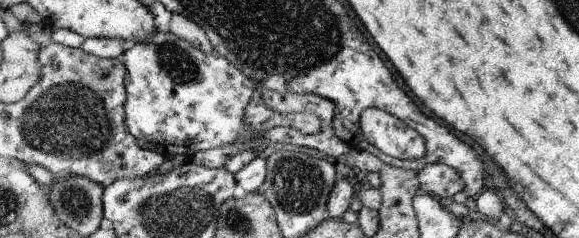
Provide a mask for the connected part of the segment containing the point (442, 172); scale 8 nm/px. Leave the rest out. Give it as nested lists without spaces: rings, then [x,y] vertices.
[[[445,164],[426,165],[419,173],[423,193],[439,200],[451,200],[458,191],[463,191],[465,183],[456,169]]]

